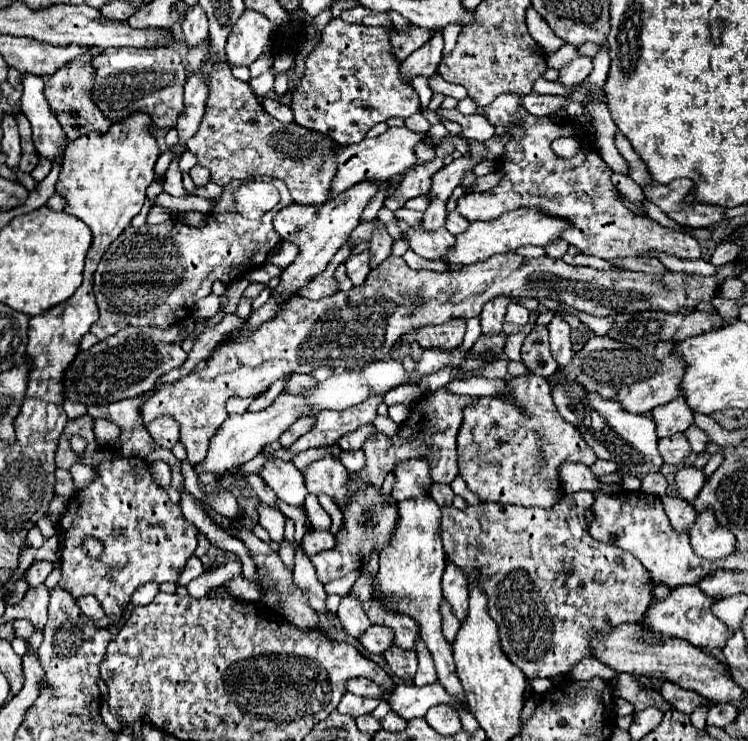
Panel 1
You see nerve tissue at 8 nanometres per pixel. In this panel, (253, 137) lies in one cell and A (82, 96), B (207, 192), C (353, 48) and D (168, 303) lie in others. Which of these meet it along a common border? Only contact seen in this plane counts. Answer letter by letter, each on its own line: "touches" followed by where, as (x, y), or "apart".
A: apart
B: touches (216, 183)
C: touches (317, 132)
D: touches (232, 180)

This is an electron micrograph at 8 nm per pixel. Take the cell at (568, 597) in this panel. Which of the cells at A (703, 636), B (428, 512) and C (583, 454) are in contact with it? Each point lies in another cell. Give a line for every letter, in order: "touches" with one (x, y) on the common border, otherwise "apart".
A: touches (646, 611)
B: touches (441, 533)
C: touches (524, 506)

